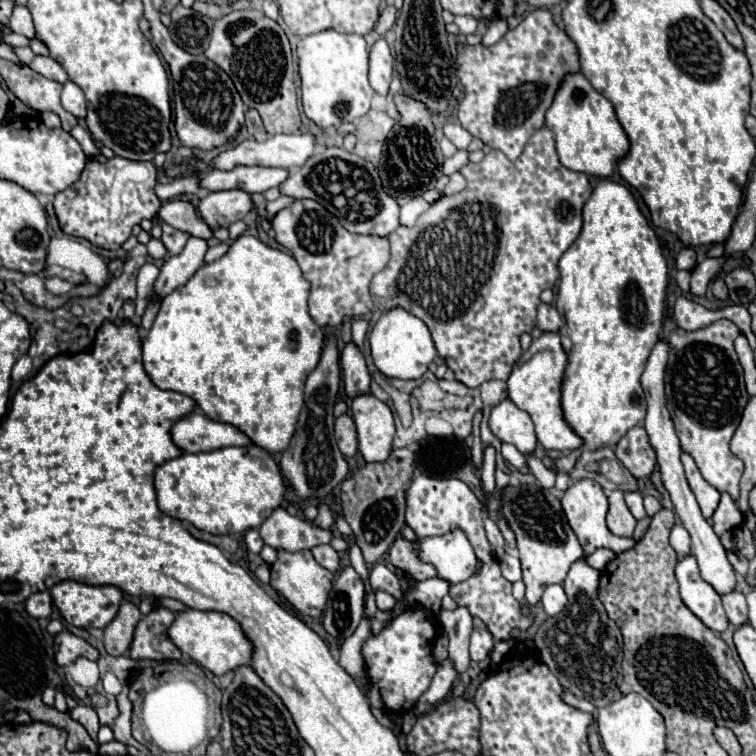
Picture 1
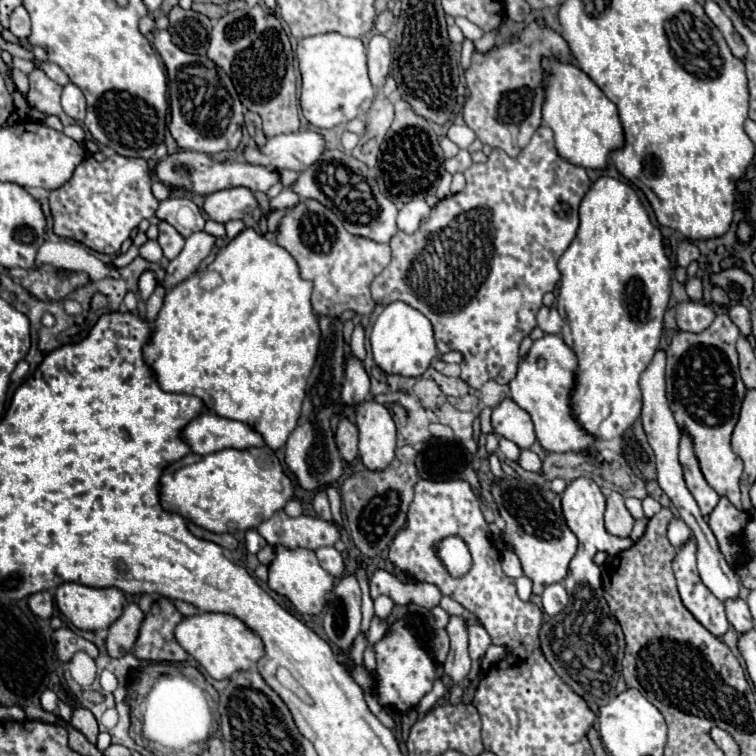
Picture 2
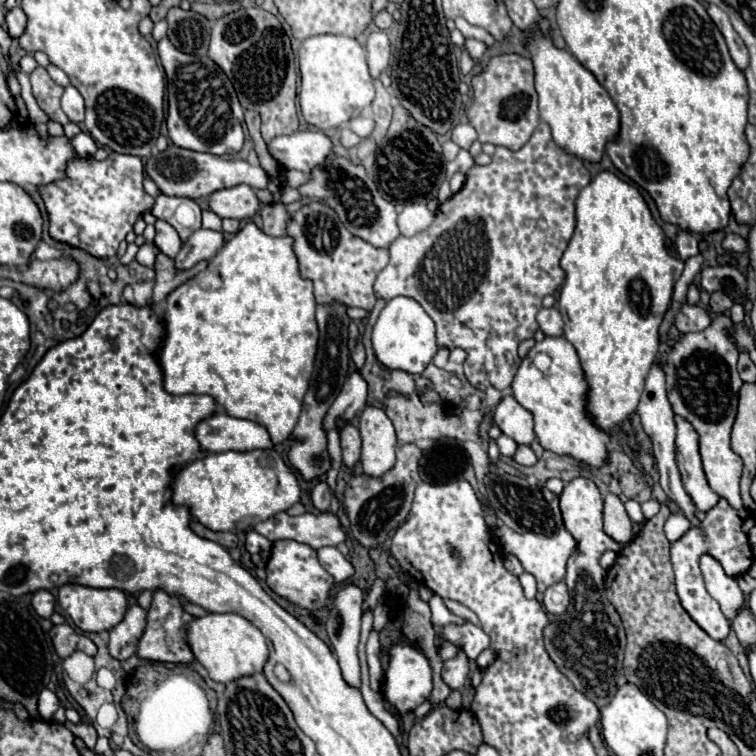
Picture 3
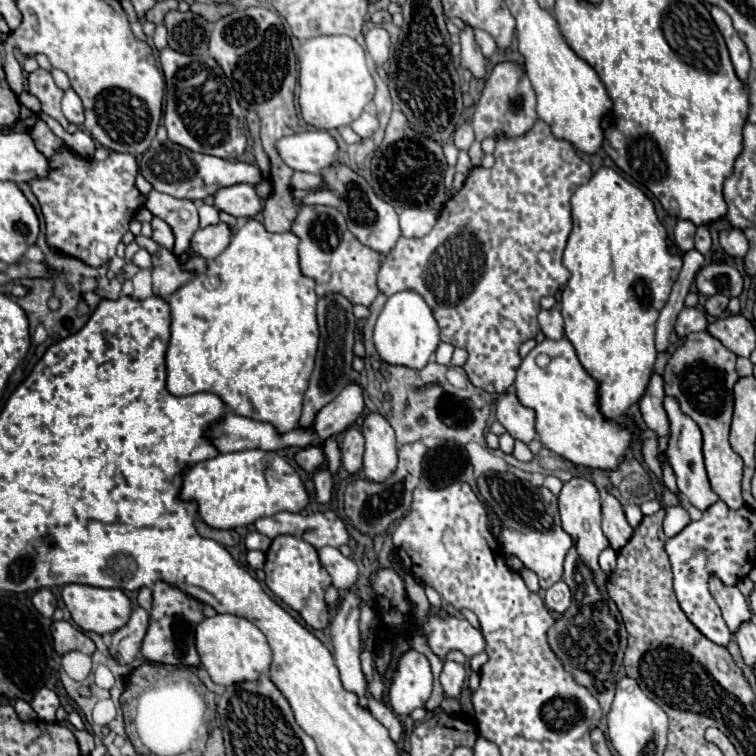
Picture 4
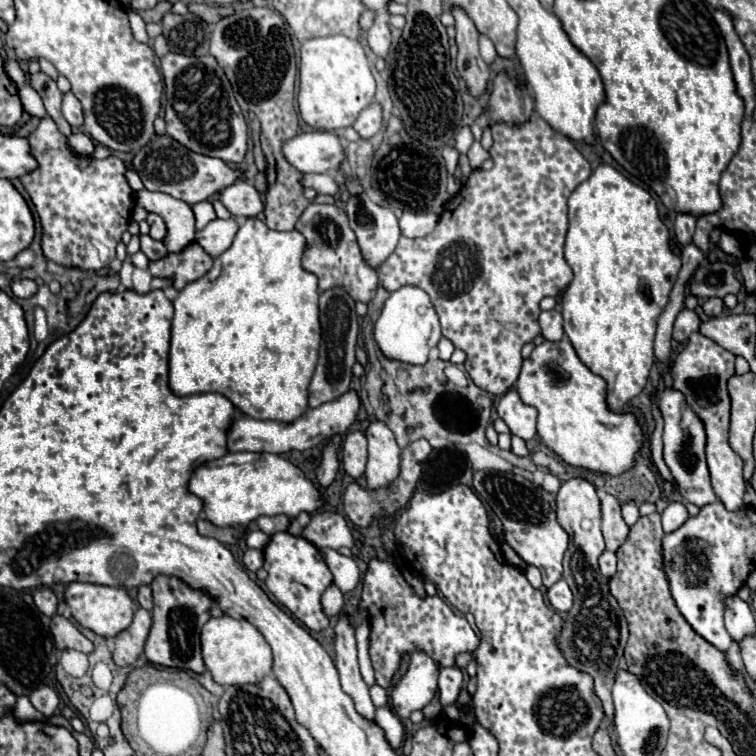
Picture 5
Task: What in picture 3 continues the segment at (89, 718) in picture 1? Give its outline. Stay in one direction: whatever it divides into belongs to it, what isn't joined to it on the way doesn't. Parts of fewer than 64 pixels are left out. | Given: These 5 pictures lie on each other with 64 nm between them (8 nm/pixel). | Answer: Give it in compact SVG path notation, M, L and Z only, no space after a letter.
M82 720L80 724L72 724L72 722L66 722L64 724L74 736L78 736L78 738L82 738L84 742L86 742L86 746L88 748L94 748L94 744L96 744L96 738L98 738L98 734L96 734L96 728L92 726L92 722L86 722L86 720Z

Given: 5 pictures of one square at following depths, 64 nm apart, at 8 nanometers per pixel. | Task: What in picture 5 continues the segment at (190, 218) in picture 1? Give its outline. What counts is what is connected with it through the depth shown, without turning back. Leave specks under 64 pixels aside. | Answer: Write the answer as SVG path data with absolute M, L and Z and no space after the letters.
M140 190L136 192L136 204L148 212L158 214L166 222L168 236L164 238L164 244L168 252L182 252L194 240L196 218L192 206L184 200L172 198L164 192Z

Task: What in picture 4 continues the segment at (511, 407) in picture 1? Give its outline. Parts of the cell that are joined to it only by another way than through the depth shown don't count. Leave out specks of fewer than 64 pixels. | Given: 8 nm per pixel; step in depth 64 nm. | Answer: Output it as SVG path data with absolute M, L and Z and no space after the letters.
M506 392L500 396L496 404L496 420L506 428L506 432L514 440L522 440L524 444L528 444L536 436L534 412L522 406L514 392Z

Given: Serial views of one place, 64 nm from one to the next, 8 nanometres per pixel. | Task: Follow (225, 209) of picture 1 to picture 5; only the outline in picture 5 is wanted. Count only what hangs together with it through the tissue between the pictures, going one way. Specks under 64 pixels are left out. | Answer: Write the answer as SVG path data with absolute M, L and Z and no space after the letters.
M238 180L236 184L224 188L218 194L218 200L224 204L224 208L232 216L252 218L252 216L258 216L264 208L258 190L252 184L248 184L246 180Z

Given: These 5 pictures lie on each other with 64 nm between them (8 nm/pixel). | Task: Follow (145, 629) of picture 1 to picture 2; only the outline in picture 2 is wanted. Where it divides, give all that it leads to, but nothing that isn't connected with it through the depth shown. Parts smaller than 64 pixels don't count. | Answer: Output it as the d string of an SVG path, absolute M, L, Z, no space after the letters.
M158 598L152 610L144 616L138 640L132 654L140 660L154 662L182 662L188 654L174 640L174 628L182 620L182 614L172 606L168 598Z

